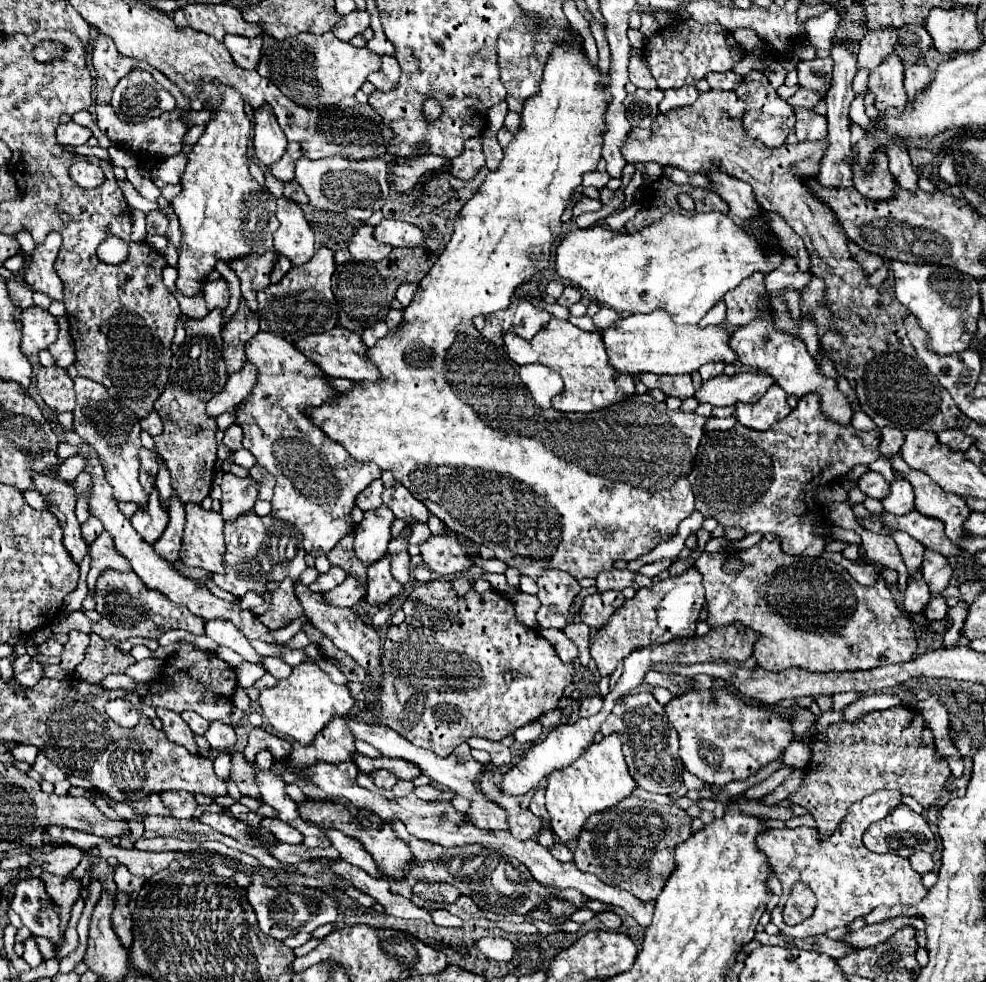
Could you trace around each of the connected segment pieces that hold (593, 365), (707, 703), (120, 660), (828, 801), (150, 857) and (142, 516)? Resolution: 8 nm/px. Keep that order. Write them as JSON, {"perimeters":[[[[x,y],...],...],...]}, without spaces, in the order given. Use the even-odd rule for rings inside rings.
{"perimeters":[[[[551,318],[535,336],[535,342],[523,340],[515,334],[503,334],[503,342],[507,354],[513,362],[520,366],[541,362],[543,366],[553,368],[563,378],[563,392],[551,400],[553,408],[559,412],[593,412],[607,408],[627,396],[633,396],[635,384],[629,376],[623,380],[611,380],[611,364],[607,364],[605,348],[601,334],[597,332],[583,332],[573,326],[569,320]]],[[[691,690],[673,698],[665,706],[665,712],[679,734],[683,766],[703,782],[715,786],[723,786],[733,780],[747,780],[763,766],[777,760],[793,740],[791,722],[783,720],[775,712],[747,706],[727,690],[717,690],[715,702],[711,700],[711,690]]],[[[91,634],[91,644],[87,646],[85,660],[75,668],[75,678],[89,684],[99,684],[107,674],[121,674],[135,662],[131,654],[123,654],[113,642],[105,642],[97,634]]],[[[889,708],[881,712],[863,714],[855,722],[829,724],[823,732],[815,734],[813,748],[811,748],[811,762],[807,766],[803,786],[797,788],[787,800],[807,808],[807,812],[817,822],[819,840],[827,840],[839,828],[839,822],[845,818],[853,802],[861,800],[863,796],[869,796],[871,792],[883,790],[883,788],[899,790],[901,794],[915,798],[925,810],[929,810],[931,806],[937,806],[949,774],[951,770],[947,762],[935,758],[935,740],[923,716],[917,710],[911,712],[909,708]]],[[[99,838],[100,858],[107,861],[110,857],[115,857],[123,866],[129,868],[131,874],[151,878],[155,872],[165,870],[171,866],[171,862],[177,862],[185,858],[185,852],[139,852],[139,850],[123,850],[113,846],[110,839]]],[[[157,490],[151,492],[151,504],[149,504],[147,512],[135,512],[135,516],[131,518],[133,528],[139,532],[139,536],[147,544],[153,544],[159,540],[159,536],[167,528],[167,522],[169,522],[169,514],[161,508],[159,498],[157,498]]]]}

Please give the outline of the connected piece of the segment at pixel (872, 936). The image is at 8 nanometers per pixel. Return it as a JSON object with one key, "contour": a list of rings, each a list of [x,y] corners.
{"contour":[[[895,916],[895,918],[889,918],[881,924],[871,924],[871,926],[865,926],[853,934],[849,934],[845,938],[847,944],[853,944],[855,948],[871,948],[875,944],[881,944],[885,942],[887,938],[891,938],[897,930],[905,928],[905,926],[913,926],[915,930],[923,930],[925,924],[923,920],[919,918],[909,918],[909,916]]]}

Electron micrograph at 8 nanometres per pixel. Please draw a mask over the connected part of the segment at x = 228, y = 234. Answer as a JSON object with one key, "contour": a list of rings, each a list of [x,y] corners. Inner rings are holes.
{"contour":[[[219,88],[219,92],[223,94],[223,102],[219,108],[205,106],[207,110],[213,110],[215,118],[207,122],[205,134],[193,146],[187,168],[181,176],[183,190],[171,202],[181,224],[181,246],[179,246],[179,262],[177,262],[179,278],[175,282],[175,288],[183,296],[203,294],[203,282],[215,270],[217,262],[221,260],[231,262],[231,260],[245,258],[249,254],[261,256],[261,254],[271,252],[273,232],[279,228],[279,222],[275,218],[277,198],[267,188],[257,184],[247,168],[247,142],[249,142],[251,122],[243,110],[243,98],[231,88]]]}

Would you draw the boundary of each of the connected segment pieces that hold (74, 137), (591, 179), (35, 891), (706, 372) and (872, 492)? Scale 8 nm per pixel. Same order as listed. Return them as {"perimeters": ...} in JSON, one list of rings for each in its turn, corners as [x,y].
{"perimeters":[[[[69,120],[69,122],[65,122],[65,124],[59,124],[55,132],[57,132],[57,142],[69,144],[69,146],[85,144],[85,142],[89,140],[89,136],[91,136],[89,128],[79,126],[79,124],[75,124],[73,120]]],[[[587,172],[587,176],[583,176],[583,186],[595,186],[597,190],[603,190],[607,186],[607,182],[611,180],[611,176],[607,176],[607,172]]],[[[29,878],[15,884],[11,908],[21,916],[33,936],[45,936],[51,942],[59,940],[59,916],[55,916],[55,908],[51,908],[51,900],[47,900],[47,892],[39,878]]],[[[723,362],[703,364],[703,366],[699,368],[699,374],[701,374],[701,378],[703,378],[703,380],[709,380],[709,378],[715,378],[715,376],[723,374],[723,368],[725,368],[725,364],[723,364]]],[[[865,472],[859,478],[857,486],[859,486],[861,492],[865,492],[867,496],[877,498],[877,500],[881,500],[883,496],[887,496],[887,492],[889,492],[889,482],[879,472]]]]}

